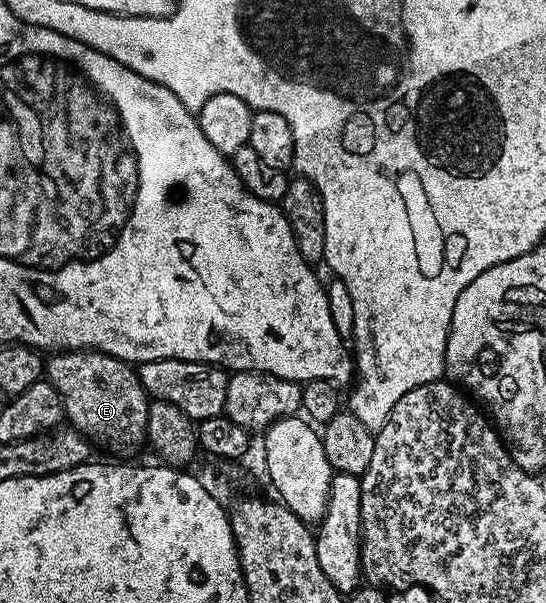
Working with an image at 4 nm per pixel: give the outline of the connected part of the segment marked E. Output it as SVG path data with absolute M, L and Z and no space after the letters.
M71 349L58 351L45 362L44 377L60 395L66 408L65 420L91 442L102 445L115 445L118 449L134 449L146 445L148 441L148 407L150 401L146 388L140 383L138 370L129 361L122 361L95 349Z

